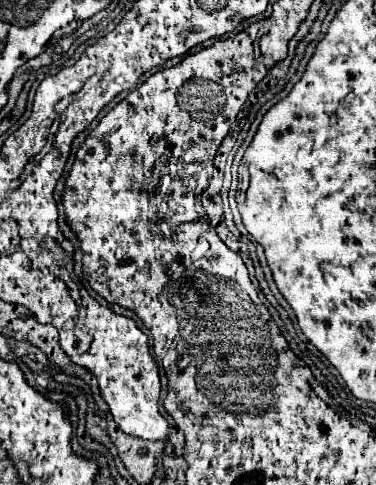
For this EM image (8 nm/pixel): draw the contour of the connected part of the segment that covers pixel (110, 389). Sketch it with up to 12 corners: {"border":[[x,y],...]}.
{"border":[[91,306],[89,368],[117,426],[167,440],[159,370],[133,318]]}

